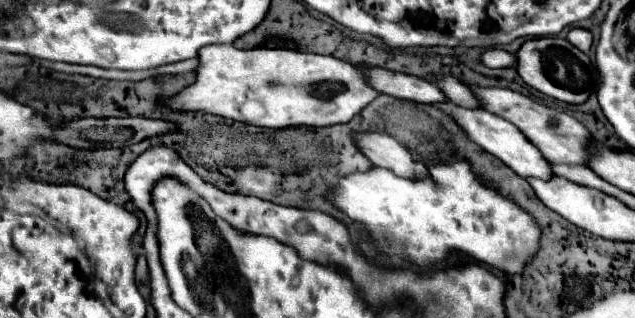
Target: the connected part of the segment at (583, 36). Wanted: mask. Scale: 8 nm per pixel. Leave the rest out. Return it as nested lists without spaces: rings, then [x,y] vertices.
[[[573,28],[573,30],[567,34],[567,40],[569,40],[575,48],[579,48],[579,50],[587,52],[587,50],[591,48],[593,36],[591,36],[591,32],[589,32],[589,30],[583,30],[583,28]]]

